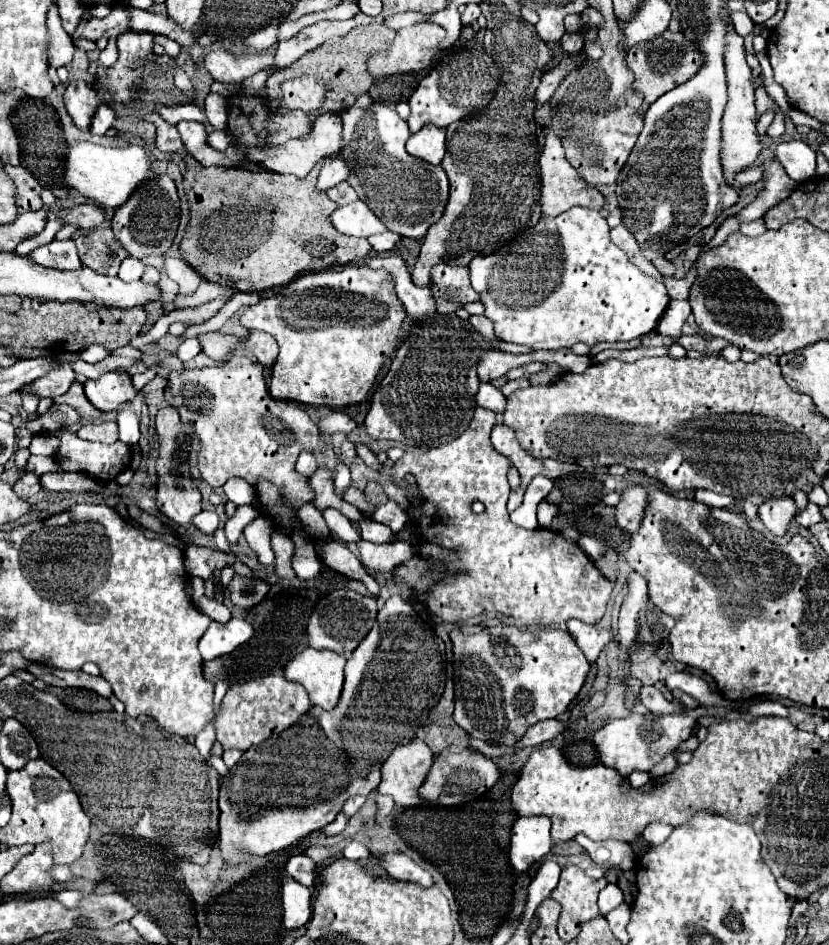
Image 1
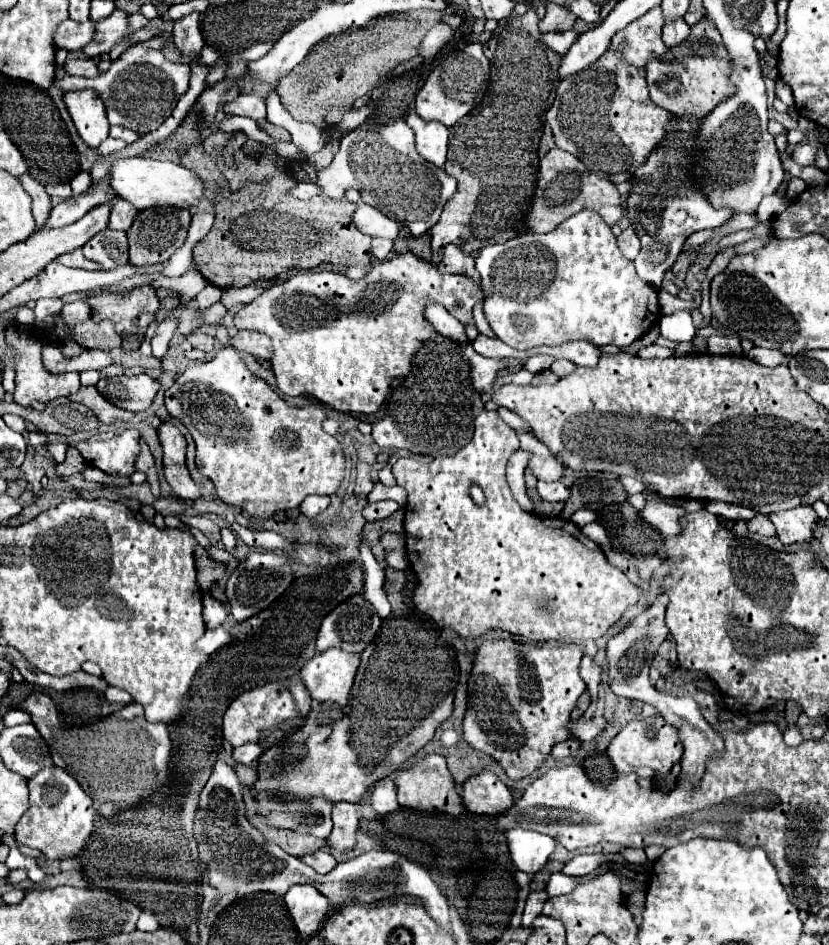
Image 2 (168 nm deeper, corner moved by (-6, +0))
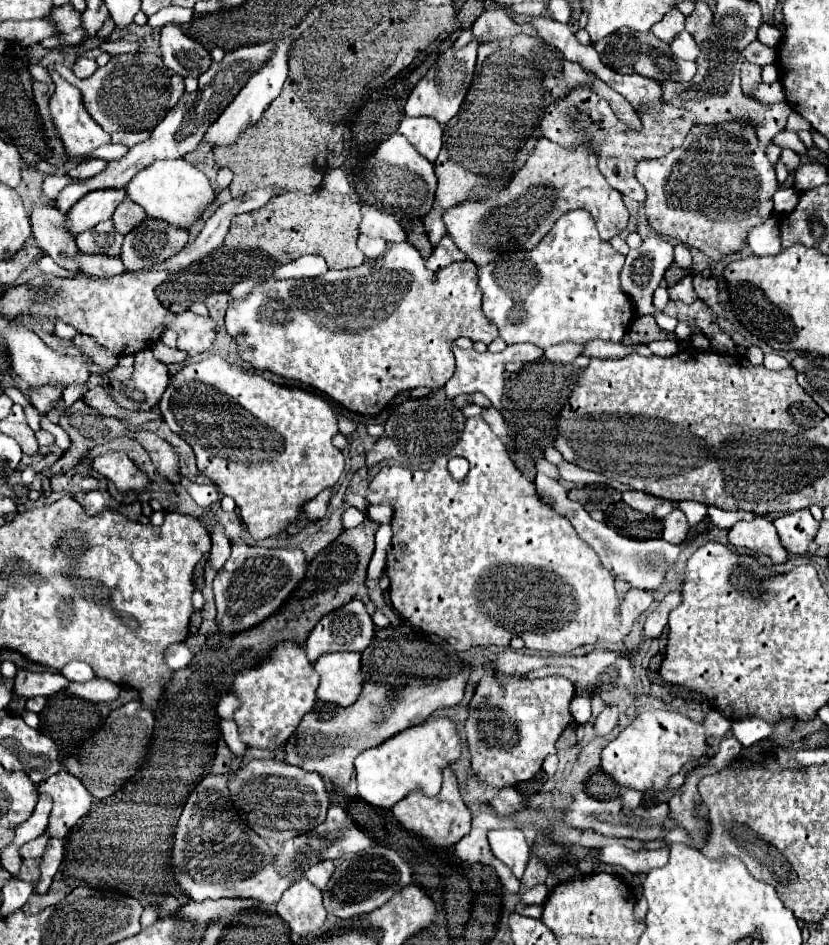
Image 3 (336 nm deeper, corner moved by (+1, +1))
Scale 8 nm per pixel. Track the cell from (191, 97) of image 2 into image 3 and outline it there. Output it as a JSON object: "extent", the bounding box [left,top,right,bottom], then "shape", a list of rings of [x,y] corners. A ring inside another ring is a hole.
{"extent":[160,26,210,76],"shape":[[[164,26],[160,34],[160,50],[166,68],[174,70],[180,76],[202,76],[210,64],[210,52],[198,44],[196,40],[188,38],[178,26]]]}

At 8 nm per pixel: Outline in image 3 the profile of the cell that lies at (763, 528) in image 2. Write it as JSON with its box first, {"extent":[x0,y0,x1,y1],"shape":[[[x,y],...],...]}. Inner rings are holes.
{"extent":[728,518,788,564],"shape":[[[756,518],[752,522],[736,522],[728,532],[728,540],[732,546],[742,546],[770,556],[774,564],[786,564],[788,560],[788,552],[780,542],[774,524],[764,518]]]}

